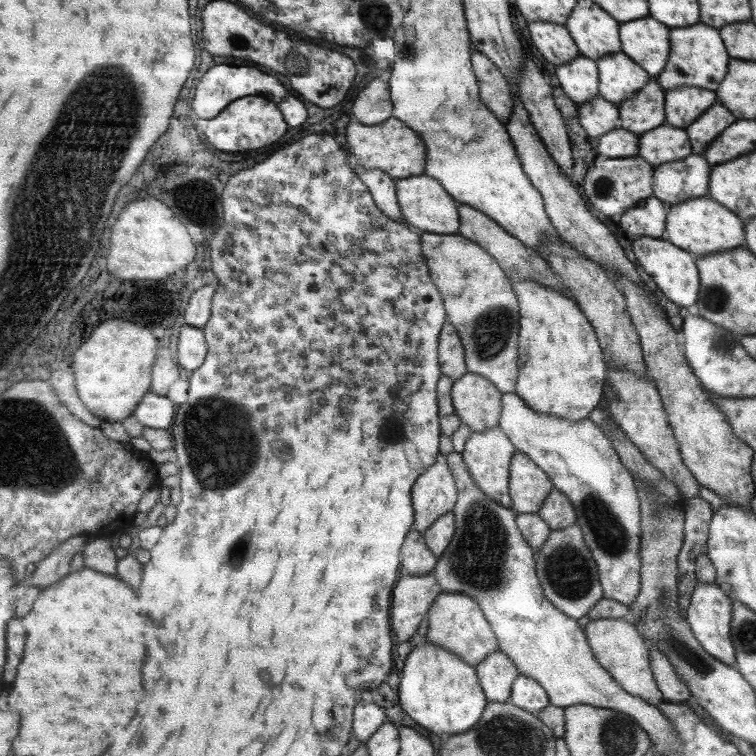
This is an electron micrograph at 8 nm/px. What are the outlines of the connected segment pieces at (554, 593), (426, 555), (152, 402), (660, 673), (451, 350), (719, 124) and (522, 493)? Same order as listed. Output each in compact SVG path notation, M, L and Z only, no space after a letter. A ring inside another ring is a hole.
M574 524L562 530L552 530L547 544L536 552L538 578L546 597L560 612L574 620L586 613L603 597L598 565L587 547L582 529Z
M415 528L407 535L408 544L404 544L404 574L422 576L433 572L438 557L427 547L426 537Z
M149 392L136 407L134 415L144 427L170 430L175 419L176 407L168 397Z
M648 642L653 672L655 673L657 684L663 692L663 700L672 703L683 703L691 697L684 681L675 673L675 668L665 658L664 653L660 652L655 644Z
M447 322L440 335L440 364L444 376L453 381L463 378L467 372L466 349L455 326Z
M722 103L716 104L716 108L712 108L712 112L706 112L704 116L700 116L700 120L696 120L696 124L692 124L692 128L688 128L688 136L692 136L692 150L694 154L705 154L704 150L708 148L708 144L712 140L716 140L736 118L722 106Z
M519 450L513 456L510 476L510 495L518 514L537 514L554 489L550 477Z

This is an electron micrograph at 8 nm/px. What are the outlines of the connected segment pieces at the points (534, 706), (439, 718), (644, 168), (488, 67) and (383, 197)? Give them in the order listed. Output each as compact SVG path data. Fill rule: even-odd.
M520 673L519 678L511 686L510 702L526 712L537 715L550 704L550 697L543 689L543 685Z
M425 641L411 650L402 666L406 666L406 668L402 670L403 677L398 680L400 682L400 688L398 688L400 704L402 704L402 710L412 720L416 720L420 726L424 726L434 734L447 737L469 731L482 718L490 701L479 683L478 670L472 664L461 659L455 652Z
M640 156L628 158L628 160L626 158L598 157L586 173L582 190L584 196L588 197L588 202L592 203L592 208L596 208L598 212L602 212L606 216L617 219L629 208L654 195L655 171L656 167L652 168Z
M479 52L472 53L472 64L479 80L480 96L504 124L509 124L515 110L511 86L497 65Z
M360 164L356 165L355 172L368 185L380 210L394 220L404 223L402 208L399 204L397 181L382 169L367 169Z

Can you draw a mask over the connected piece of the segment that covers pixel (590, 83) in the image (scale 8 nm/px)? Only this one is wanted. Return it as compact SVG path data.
M581 55L568 64L556 67L555 73L568 98L578 105L600 96L597 61Z

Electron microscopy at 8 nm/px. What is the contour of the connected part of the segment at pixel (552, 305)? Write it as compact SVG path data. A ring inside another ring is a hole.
M527 280L514 283L519 300L519 378L515 393L523 397L528 408L540 414L559 416L568 421L588 419L591 412L599 408L606 389L607 362L599 345L598 334L584 316L574 298L566 297L555 289Z

